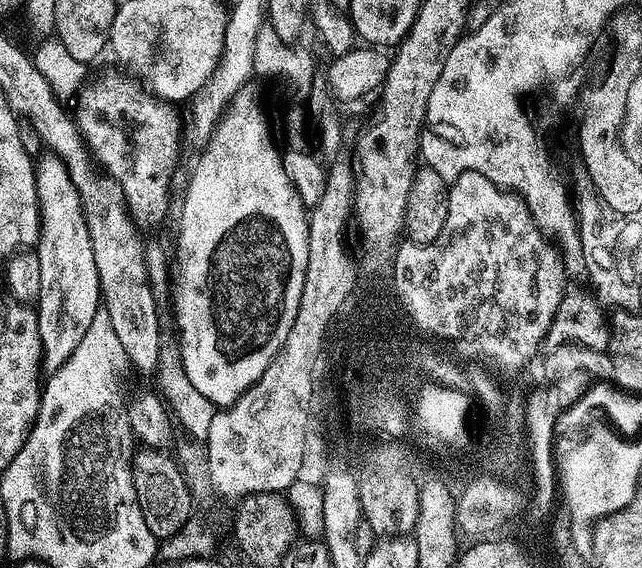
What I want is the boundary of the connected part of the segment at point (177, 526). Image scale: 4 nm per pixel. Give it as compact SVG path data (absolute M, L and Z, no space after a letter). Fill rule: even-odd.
M144 446L131 455L131 480L134 482L135 497L138 498L147 529L160 542L173 537L189 523L194 505L194 497L186 486L179 464L171 453L166 453L163 449Z

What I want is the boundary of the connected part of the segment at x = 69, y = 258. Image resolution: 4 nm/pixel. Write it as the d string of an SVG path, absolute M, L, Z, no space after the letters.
M44 154L39 157L35 170L41 228L40 238L34 251L38 258L38 266L42 270L40 299L35 314L38 322L42 368L45 373L53 374L70 358L70 354L74 354L78 342L82 342L82 338L86 338L86 330L90 330L90 322L94 322L94 314L101 311L102 301L98 282L98 266L94 266L94 246L90 246L90 230L86 226L82 204L78 198L78 192L74 190L74 182L70 178L66 166L57 156Z

